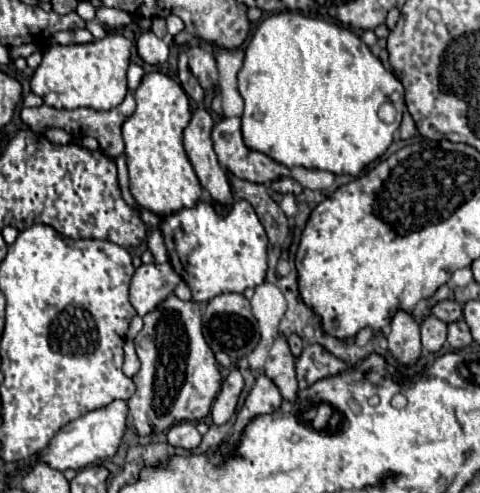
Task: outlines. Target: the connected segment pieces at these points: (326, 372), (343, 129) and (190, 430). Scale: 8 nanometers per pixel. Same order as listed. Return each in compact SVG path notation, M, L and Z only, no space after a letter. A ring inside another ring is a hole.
M307 346L295 366L297 366L297 380L301 390L313 386L323 378L331 378L347 370L347 364L343 360L333 358L321 346Z
M289 10L272 13L258 25L245 50L245 64L239 72L239 94L245 100L241 118L243 140L249 150L263 152L287 168L303 166L357 176L391 146L405 108L405 88L395 74L383 68L381 60L371 54L369 46L359 36L339 25ZM393 94L399 94L399 100L395 102L397 118L395 122L385 124L379 120L377 110L387 100L393 100Z
M181 422L175 424L173 428L169 428L167 432L167 442L175 448L183 448L183 450L195 450L201 444L201 434L197 432L195 424L191 422Z

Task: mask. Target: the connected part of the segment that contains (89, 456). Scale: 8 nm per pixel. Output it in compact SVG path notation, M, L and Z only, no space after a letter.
M115 400L113 404L109 404L109 408L101 408L97 412L87 412L85 416L65 424L57 432L57 436L45 446L45 450L37 456L37 462L43 462L43 464L53 466L55 470L63 472L67 468L81 470L97 460L111 458L117 452L125 426L127 426L125 412L127 412L127 404L123 400Z

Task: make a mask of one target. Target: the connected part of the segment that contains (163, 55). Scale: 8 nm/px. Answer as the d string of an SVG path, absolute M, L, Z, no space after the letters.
M151 30L149 32L143 32L139 36L137 50L139 50L141 60L147 62L147 64L151 64L151 66L163 64L169 58L169 46L161 38L157 38Z

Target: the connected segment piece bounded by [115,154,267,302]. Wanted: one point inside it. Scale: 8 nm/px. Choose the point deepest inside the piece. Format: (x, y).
(214, 250)

